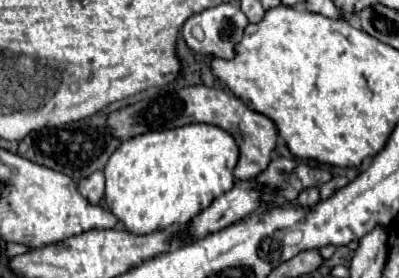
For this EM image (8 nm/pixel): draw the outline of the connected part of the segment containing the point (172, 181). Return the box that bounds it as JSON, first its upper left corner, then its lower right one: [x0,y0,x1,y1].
[104,124,238,234]

